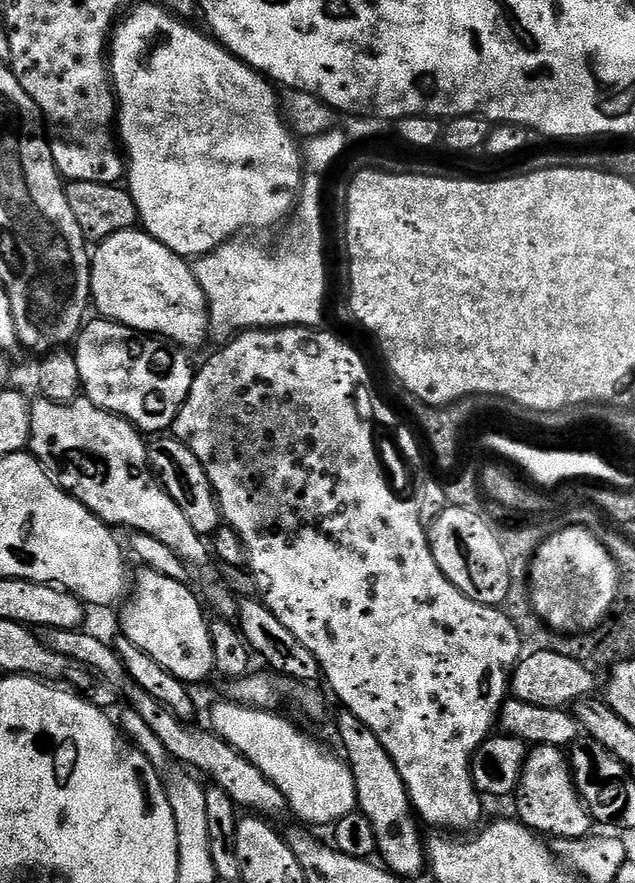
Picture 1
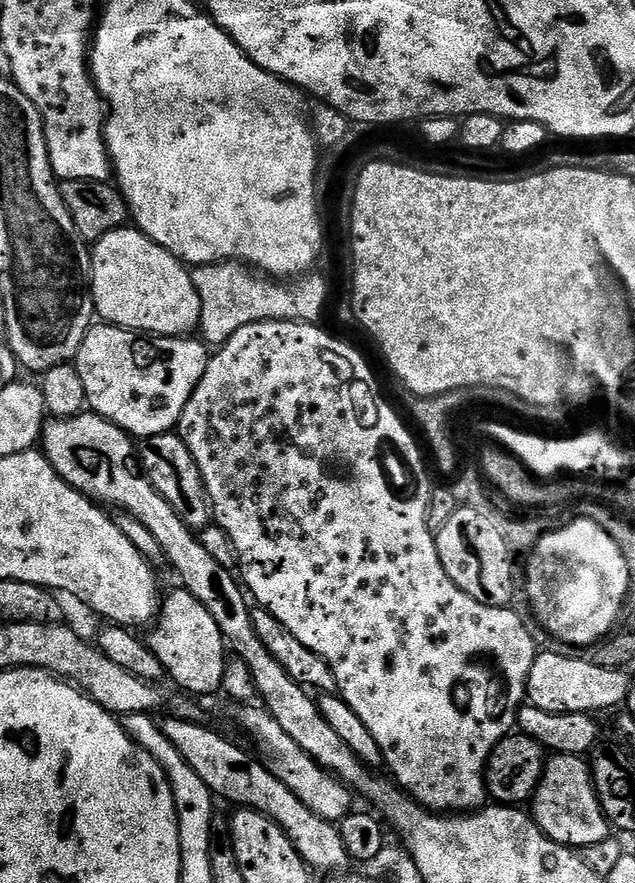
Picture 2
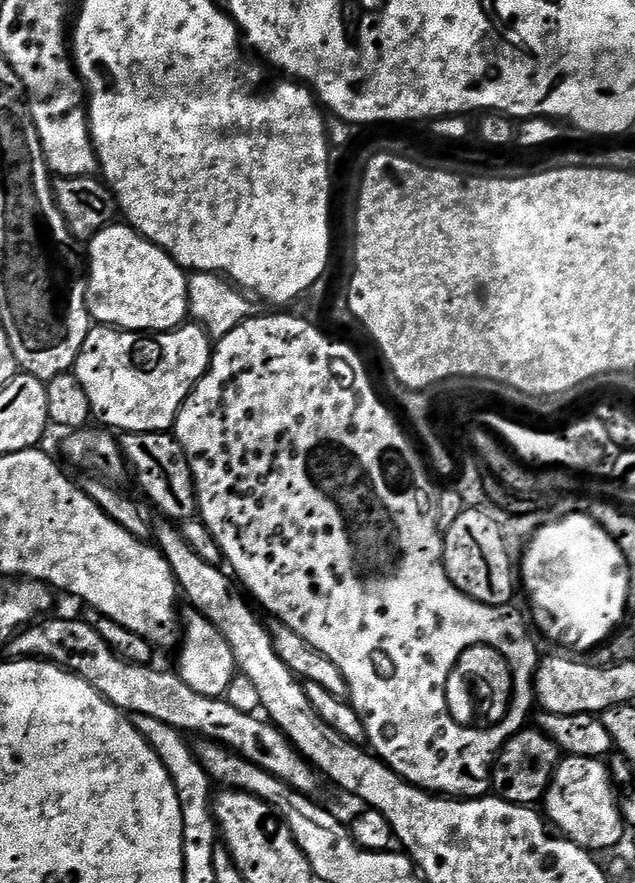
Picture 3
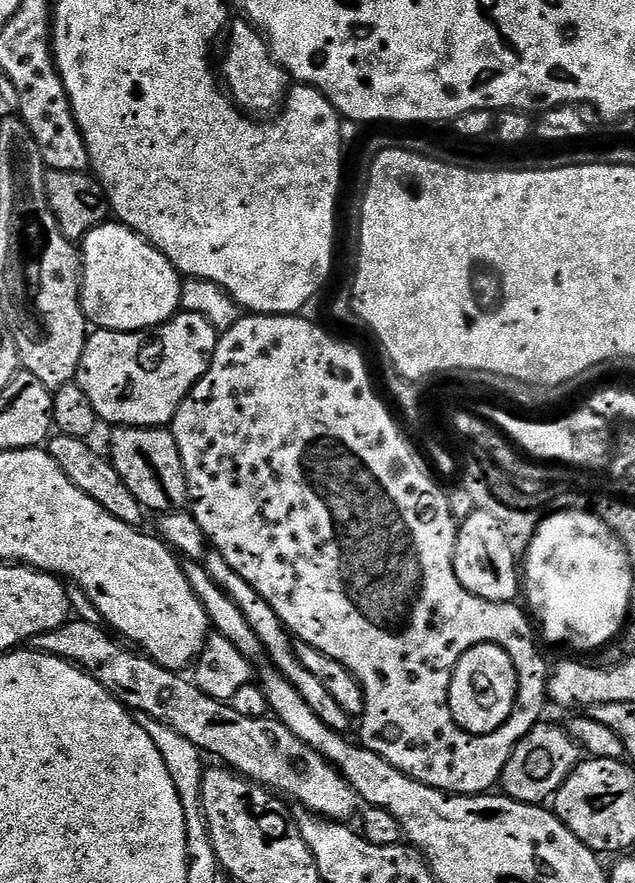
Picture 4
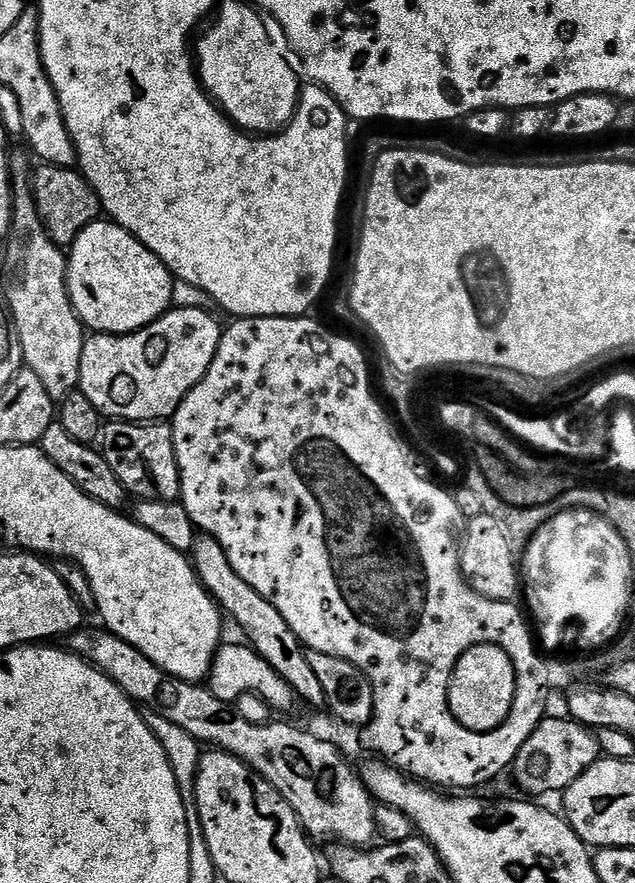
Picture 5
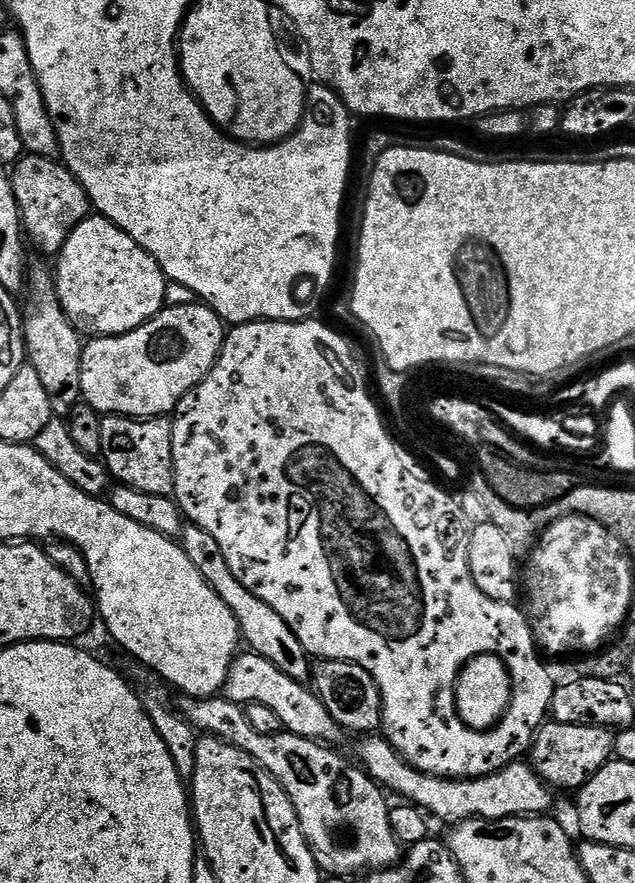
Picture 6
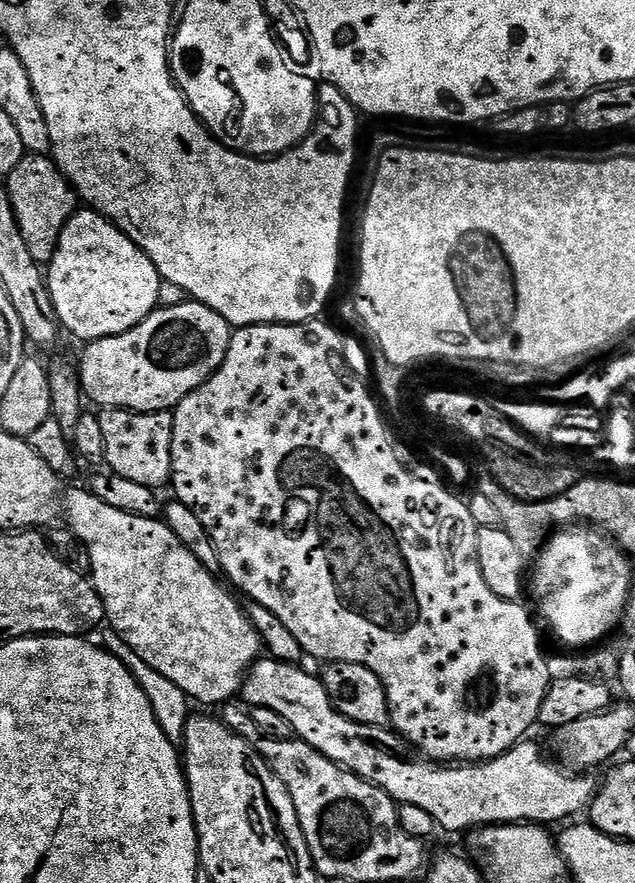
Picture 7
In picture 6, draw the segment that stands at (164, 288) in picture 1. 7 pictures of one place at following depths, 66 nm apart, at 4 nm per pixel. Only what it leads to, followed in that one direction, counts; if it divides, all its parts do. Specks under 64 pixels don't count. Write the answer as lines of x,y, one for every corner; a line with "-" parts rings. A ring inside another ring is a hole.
89,215
74,229
55,264
56,296
68,321
81,333
124,336
154,319
165,307
168,280
158,262
102,215

